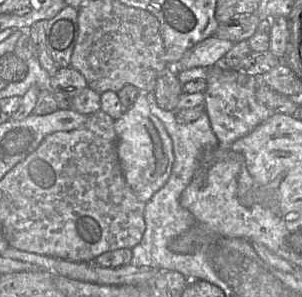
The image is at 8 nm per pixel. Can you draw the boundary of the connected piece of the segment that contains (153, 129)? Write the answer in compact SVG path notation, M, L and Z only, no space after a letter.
M140 90L134 104L115 120L117 153L124 178L139 201L147 203L168 180L173 161L172 140L162 122L150 111L146 91Z

